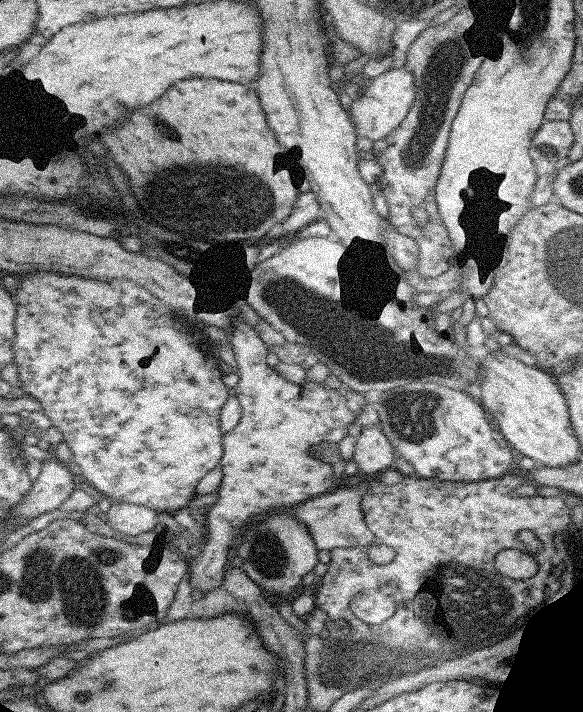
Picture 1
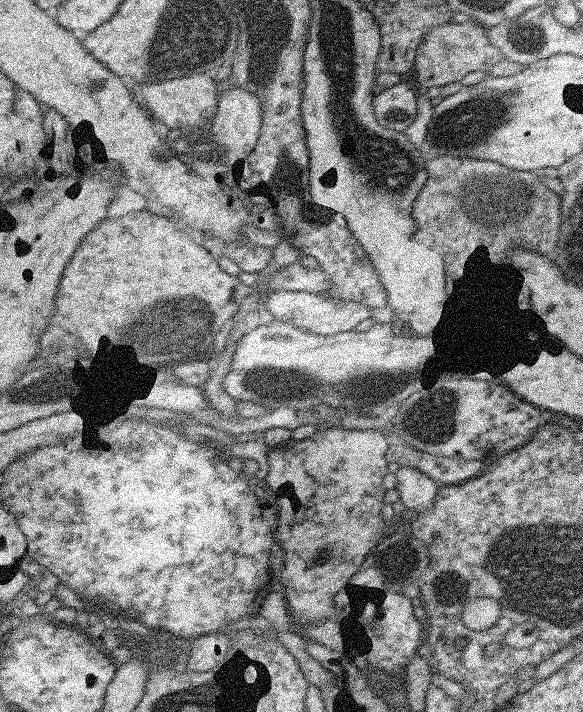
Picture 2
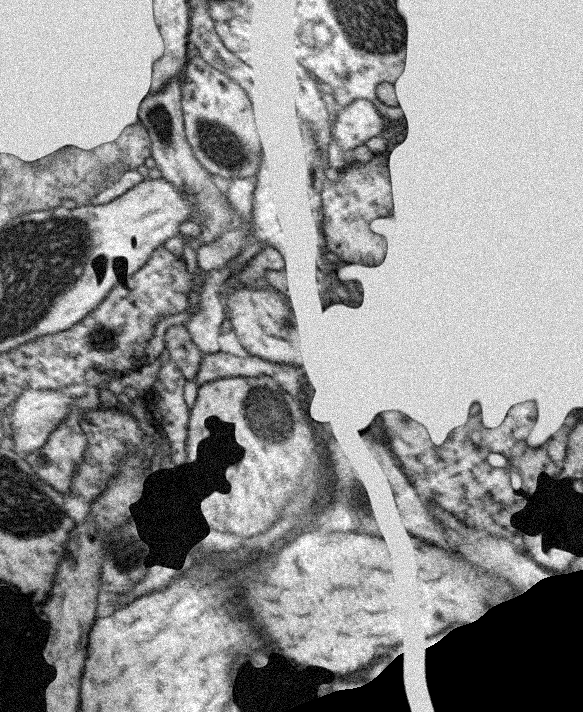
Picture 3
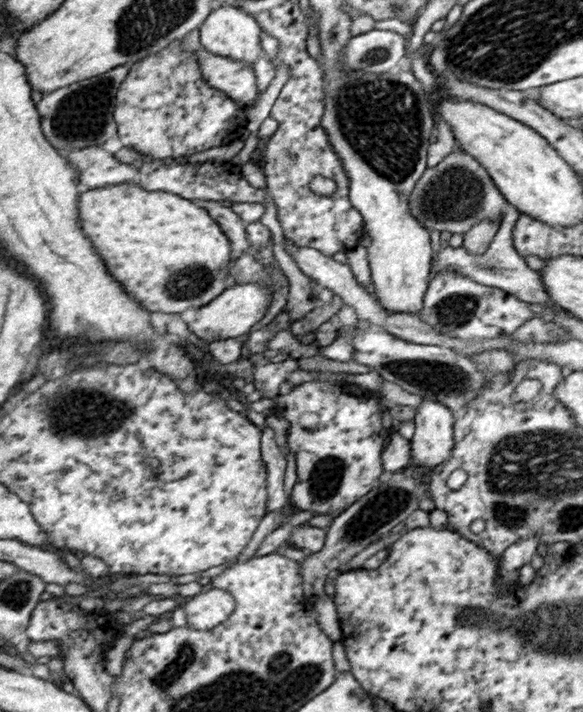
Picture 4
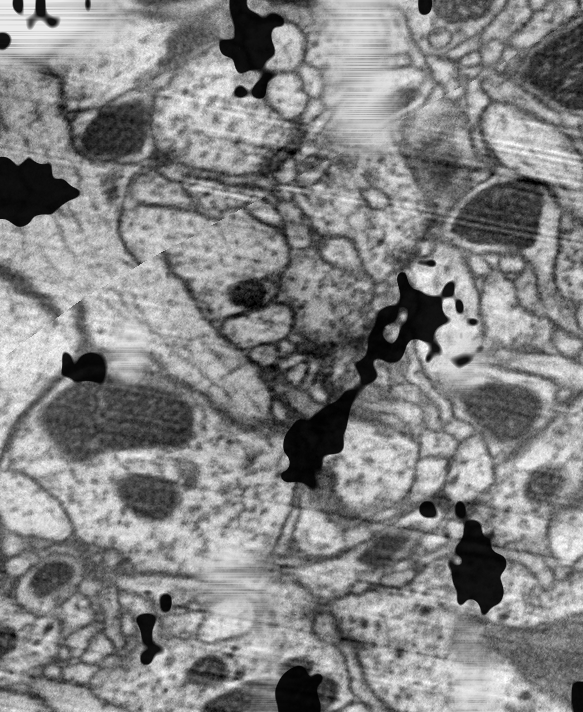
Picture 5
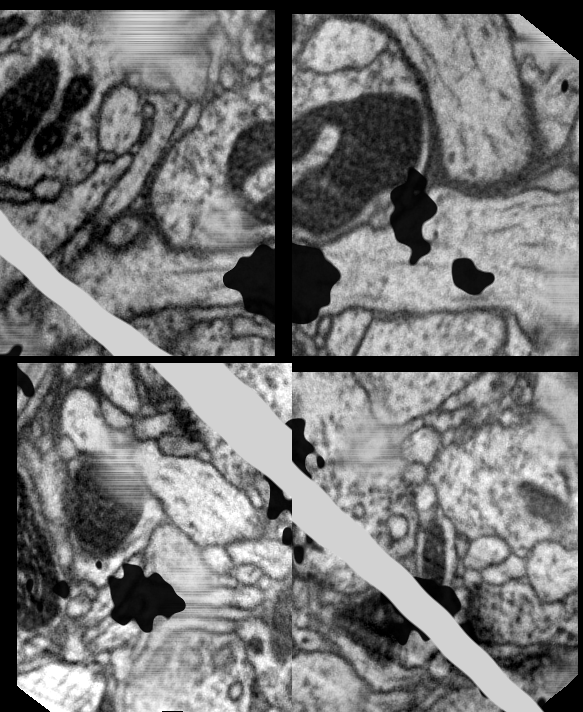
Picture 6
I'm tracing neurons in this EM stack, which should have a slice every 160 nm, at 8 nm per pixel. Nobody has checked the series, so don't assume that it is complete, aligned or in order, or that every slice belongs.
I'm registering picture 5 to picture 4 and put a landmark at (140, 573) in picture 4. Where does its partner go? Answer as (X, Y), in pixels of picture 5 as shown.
(166, 575)

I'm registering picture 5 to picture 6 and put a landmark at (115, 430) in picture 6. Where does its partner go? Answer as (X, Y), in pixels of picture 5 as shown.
(457, 457)

